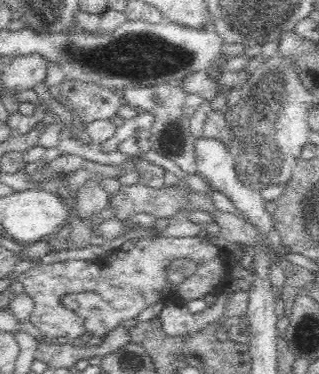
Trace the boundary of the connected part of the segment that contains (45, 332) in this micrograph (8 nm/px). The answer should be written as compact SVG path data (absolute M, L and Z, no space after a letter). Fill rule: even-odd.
M70 259L64 262L42 263L32 268L17 278L24 285L24 290L34 301L35 307L29 317L31 322L45 339L56 340L56 338L68 338L69 341L86 336L84 320L78 317L74 311L64 307L60 298L69 294L81 294L95 291L98 286L100 267L96 262Z

